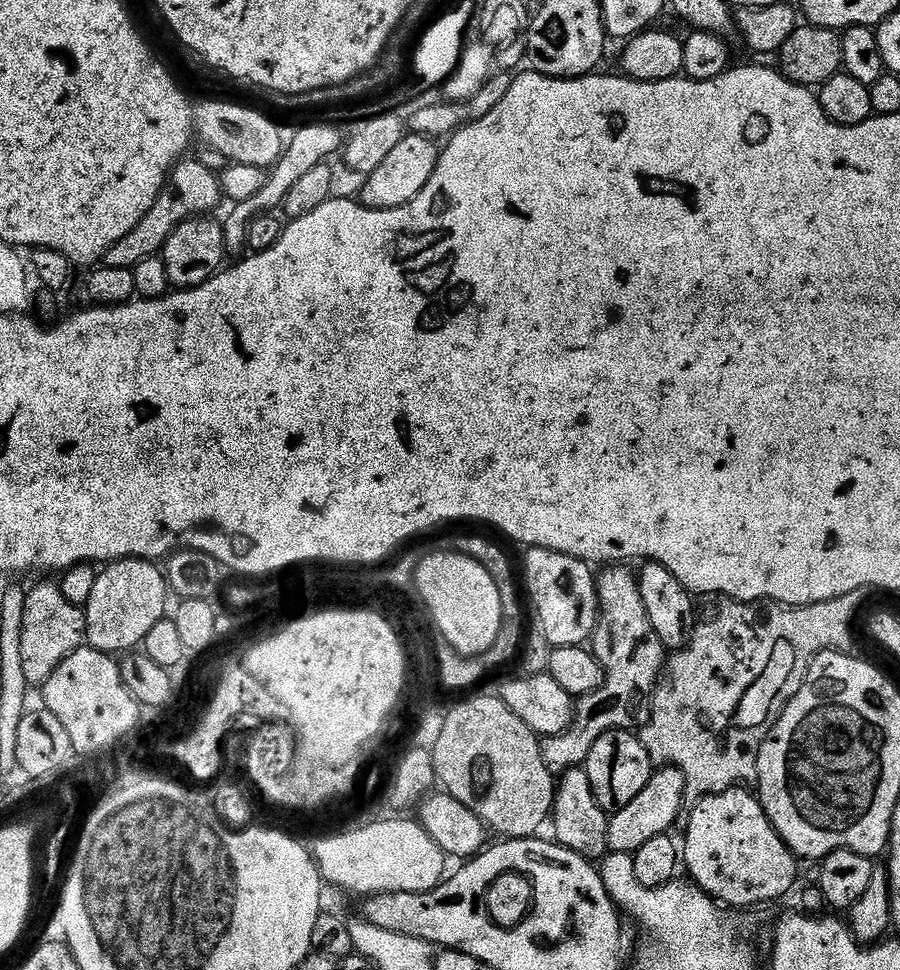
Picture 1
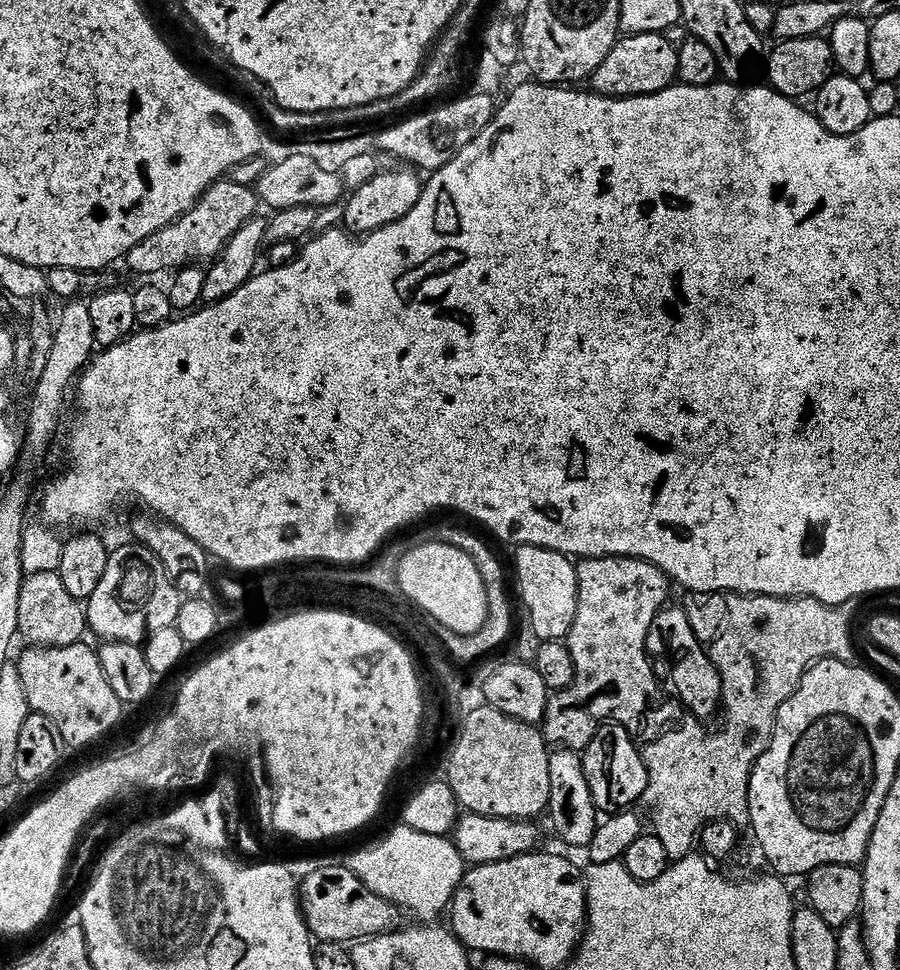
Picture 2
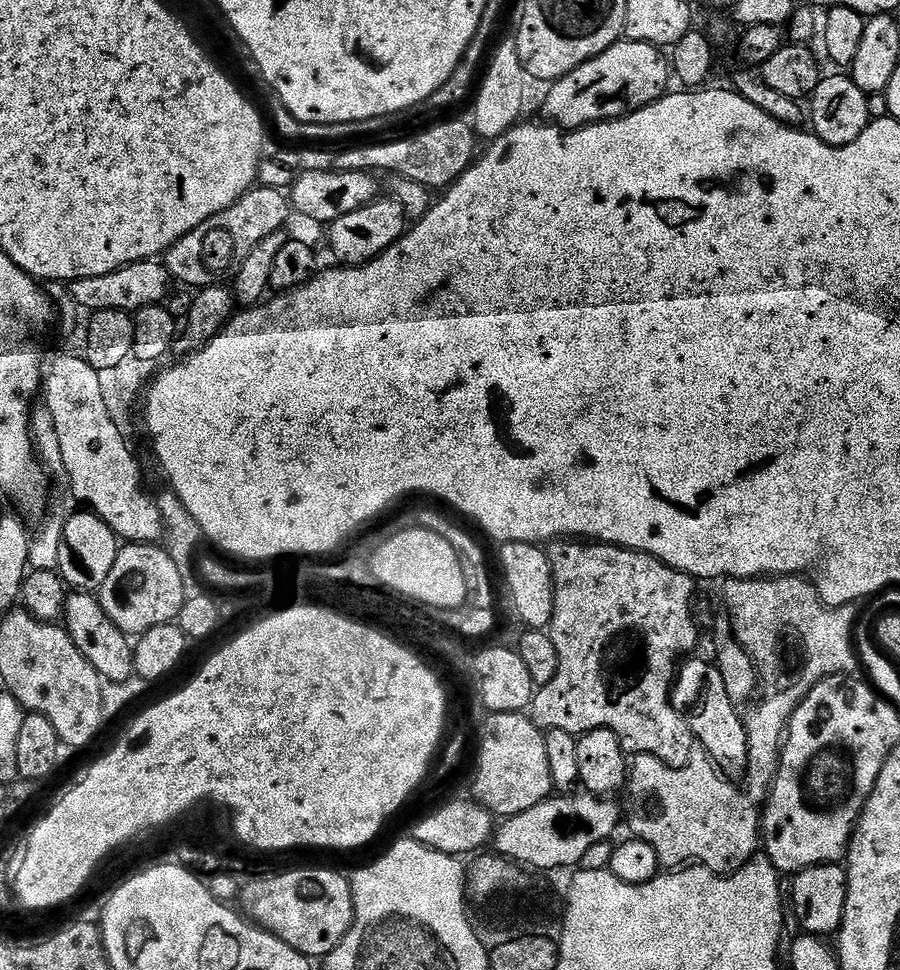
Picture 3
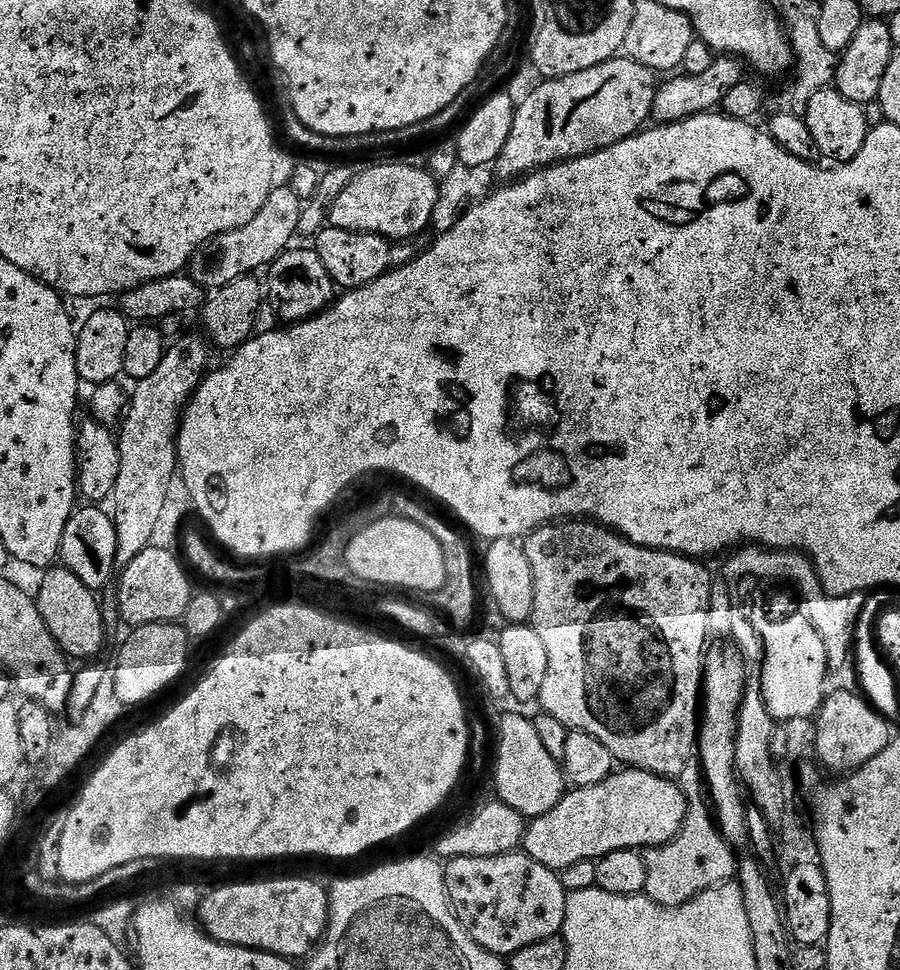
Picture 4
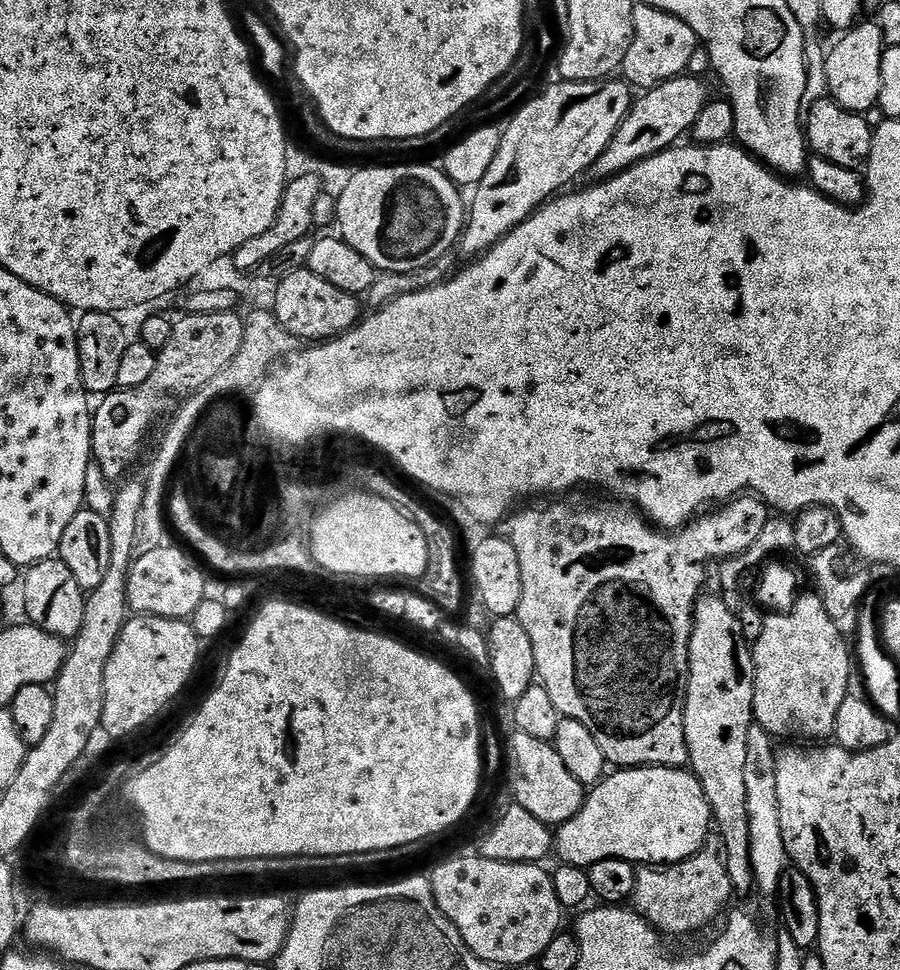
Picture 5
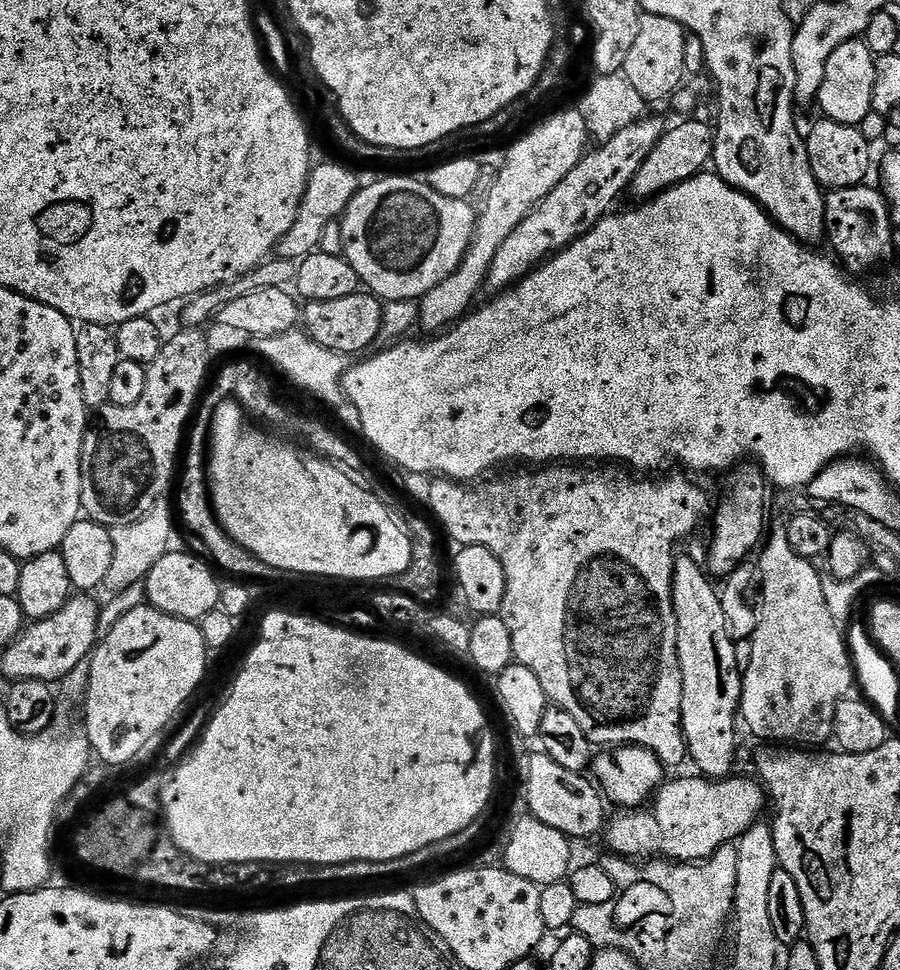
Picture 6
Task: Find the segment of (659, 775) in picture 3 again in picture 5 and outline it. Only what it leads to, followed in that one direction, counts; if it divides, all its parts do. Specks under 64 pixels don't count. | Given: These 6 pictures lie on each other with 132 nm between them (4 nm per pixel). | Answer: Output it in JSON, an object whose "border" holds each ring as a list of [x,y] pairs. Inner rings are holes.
{"border":[[[705,846],[697,856],[691,856],[680,864],[644,866],[637,871],[634,908],[657,932],[661,934],[669,932],[672,936],[684,936],[687,932],[696,932],[699,928],[706,927],[727,906],[728,899],[733,899],[730,874],[724,865],[723,855],[715,847],[713,848]]]}

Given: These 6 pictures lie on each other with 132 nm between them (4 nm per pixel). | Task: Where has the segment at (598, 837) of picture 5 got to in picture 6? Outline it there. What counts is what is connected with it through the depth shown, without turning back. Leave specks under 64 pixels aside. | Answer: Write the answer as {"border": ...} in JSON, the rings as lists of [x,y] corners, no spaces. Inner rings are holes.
{"border":[[[700,774],[691,775],[684,776],[681,780],[669,779],[661,784],[654,793],[654,799],[647,806],[635,810],[617,811],[617,816],[613,820],[611,817],[606,824],[609,846],[624,856],[660,855],[664,856],[660,858],[667,858],[672,862],[703,862],[718,849],[739,841],[740,836],[746,834],[746,830],[753,828],[763,817],[760,815],[764,812],[766,792],[755,779],[743,780],[736,775],[731,778],[705,778]]]}

